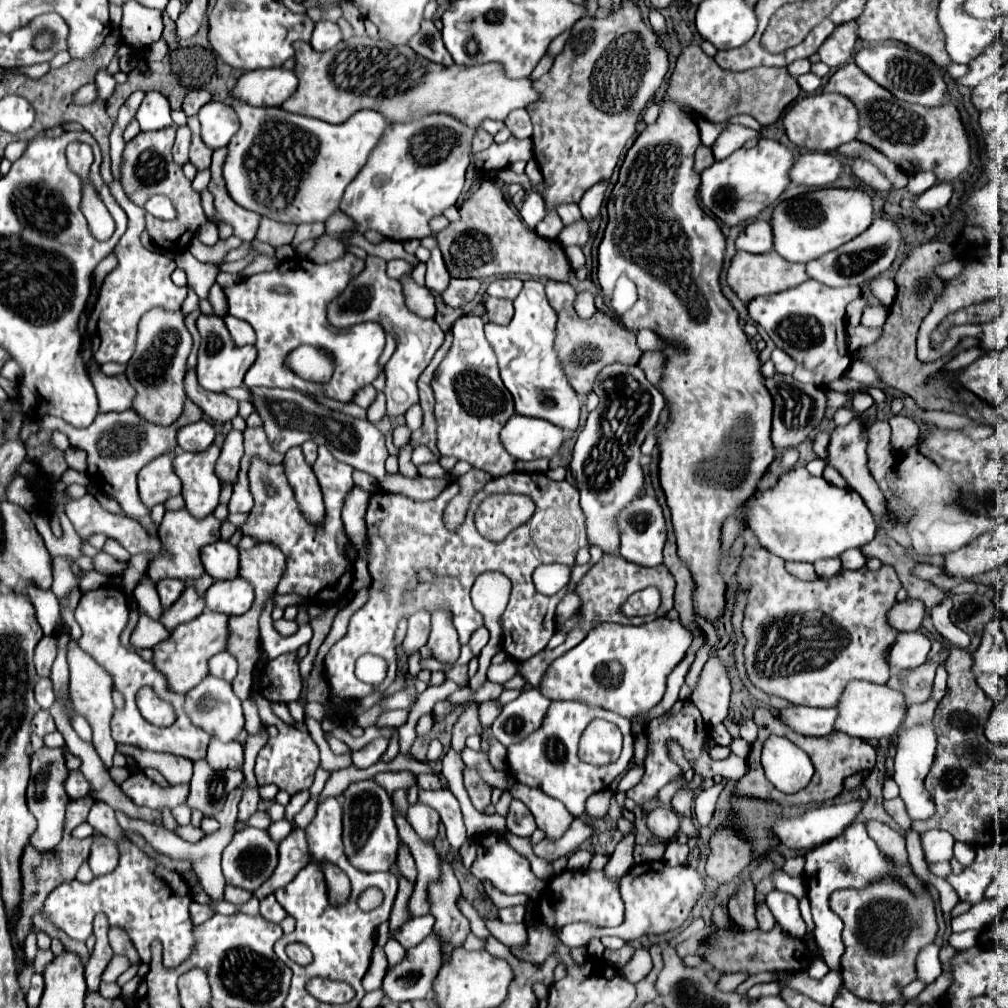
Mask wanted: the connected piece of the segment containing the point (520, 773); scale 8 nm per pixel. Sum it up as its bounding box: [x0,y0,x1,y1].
[507,700,633,816]

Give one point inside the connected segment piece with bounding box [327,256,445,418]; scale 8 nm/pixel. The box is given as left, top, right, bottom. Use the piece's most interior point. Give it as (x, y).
(372, 295)

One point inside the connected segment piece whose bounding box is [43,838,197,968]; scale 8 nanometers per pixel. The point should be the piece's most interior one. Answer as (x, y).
(138, 897)

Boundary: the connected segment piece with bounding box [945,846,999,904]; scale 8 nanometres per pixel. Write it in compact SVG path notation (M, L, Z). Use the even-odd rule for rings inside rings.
M977 848L977 856L973 864L965 866L959 874L951 872L945 880L955 888L961 902L977 904L985 900L985 890L997 878L999 866L995 864L993 848Z

